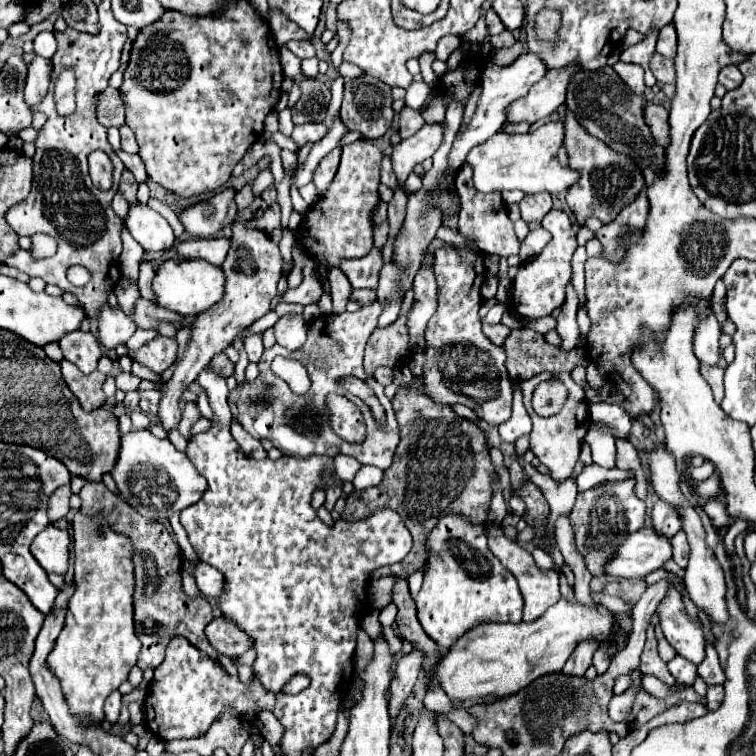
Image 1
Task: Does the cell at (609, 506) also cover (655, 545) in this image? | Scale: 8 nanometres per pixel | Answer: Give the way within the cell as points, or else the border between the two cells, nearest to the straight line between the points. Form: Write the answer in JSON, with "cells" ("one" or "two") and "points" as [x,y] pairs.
{"cells":"two","points":[[610,559],[616,553],[616,549],[621,545],[621,542],[628,538],[629,534],[637,533],[637,530],[643,527]]}

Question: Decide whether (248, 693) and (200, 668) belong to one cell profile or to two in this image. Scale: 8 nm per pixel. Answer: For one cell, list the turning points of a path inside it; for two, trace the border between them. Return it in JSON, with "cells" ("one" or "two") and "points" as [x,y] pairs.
{"cells":"one","points":[[213,673]]}

